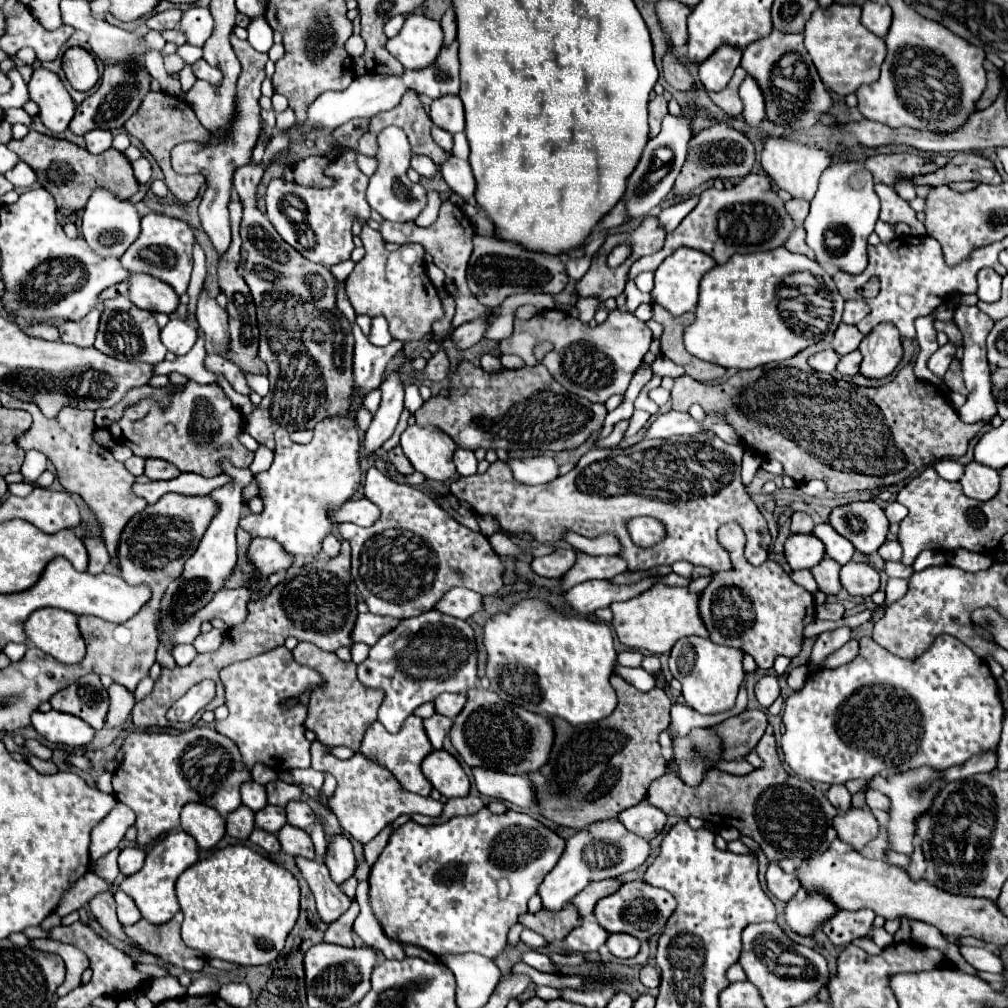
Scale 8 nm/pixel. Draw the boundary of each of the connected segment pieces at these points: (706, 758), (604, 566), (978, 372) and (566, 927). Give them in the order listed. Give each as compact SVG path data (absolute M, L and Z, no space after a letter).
M694 729L686 739L674 741L674 765L686 785L698 785L702 773L710 769L710 763L720 759L718 737L708 729Z
M576 549L574 567L560 579L562 589L570 589L586 579L612 579L626 571L626 562L618 556L592 556Z
M960 305L954 311L954 323L958 325L962 333L962 347L964 347L964 357L962 357L962 373L964 373L964 383L966 389L970 391L966 405L958 409L958 415L964 423L976 423L976 421L990 421L996 415L996 401L992 397L990 389L990 365L986 361L986 337L994 325L994 321L982 313L978 307L968 307Z
M568 905L558 913L550 913L546 909L540 909L536 915L524 913L520 917L520 923L540 933L548 943L558 943L582 923L582 917L578 915L578 909L574 905Z

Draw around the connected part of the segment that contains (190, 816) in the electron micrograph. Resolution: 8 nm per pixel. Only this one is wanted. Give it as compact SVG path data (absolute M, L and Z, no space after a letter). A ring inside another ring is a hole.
M188 803L180 815L180 827L196 839L200 849L208 851L224 837L226 819L208 805Z

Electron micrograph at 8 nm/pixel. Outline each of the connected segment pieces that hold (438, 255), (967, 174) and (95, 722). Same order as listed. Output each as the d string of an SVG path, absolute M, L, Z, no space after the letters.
M444 201L442 207L440 207L438 221L434 225L422 229L422 227L418 227L412 221L408 221L408 223L390 223L390 221L384 221L380 225L380 233L390 243L398 243L398 245L408 243L408 241L420 243L426 249L426 253L430 253L434 257L434 263L446 273L446 283L444 285L446 285L448 293L456 299L454 327L486 315L486 307L478 303L478 299L470 293L470 289L466 285L466 267L468 267L470 253L472 253L472 237L474 237L474 231L472 231L470 221L466 219L466 215L460 211L460 207L452 205L450 201Z
M956 153L946 167L938 169L936 173L916 177L914 185L938 187L938 185L950 185L956 181L978 181L978 183L992 183L992 185L1002 183L998 171L988 159L974 153Z
M98 675L80 677L70 687L58 691L50 699L52 709L76 715L92 725L96 731L102 729L108 711L108 693L100 683Z

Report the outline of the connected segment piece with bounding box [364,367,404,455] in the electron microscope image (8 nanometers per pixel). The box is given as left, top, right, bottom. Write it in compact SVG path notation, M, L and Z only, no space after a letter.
M400 367L388 373L380 391L382 391L380 409L378 413L374 413L374 421L366 431L366 439L364 439L368 455L372 455L394 433L394 427L404 409L404 381L402 381Z

